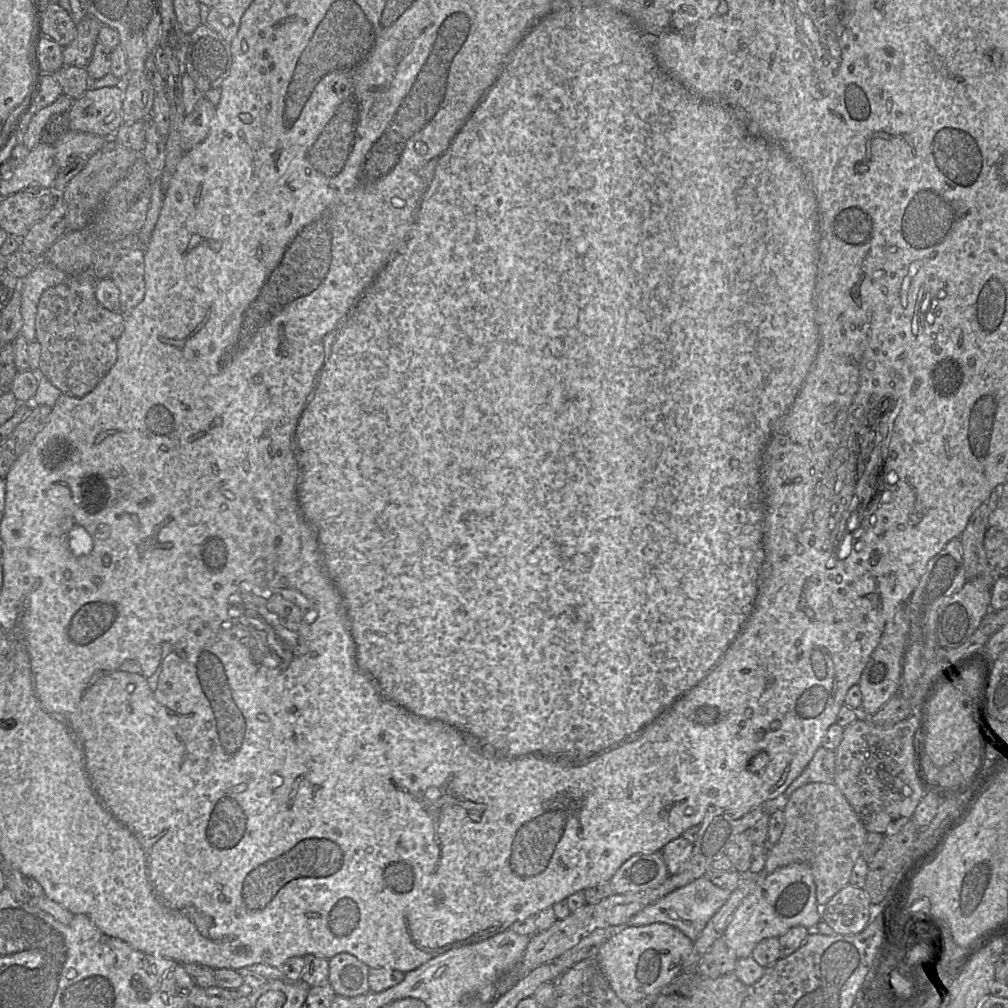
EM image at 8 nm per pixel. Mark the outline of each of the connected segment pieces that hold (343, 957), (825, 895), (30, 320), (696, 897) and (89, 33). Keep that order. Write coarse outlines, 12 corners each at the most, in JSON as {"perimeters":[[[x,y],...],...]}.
{"perimeters":[[[349,953],[329,960],[336,995],[369,993],[369,969]],[[834,783],[783,807],[764,874],[808,864],[824,907],[848,885],[868,832]],[[38,260],[22,278],[21,333],[36,340],[42,293],[70,275]],[[702,876],[625,926],[666,923],[695,941],[731,893]],[[85,14],[63,48],[64,66],[85,67],[102,23]]]}

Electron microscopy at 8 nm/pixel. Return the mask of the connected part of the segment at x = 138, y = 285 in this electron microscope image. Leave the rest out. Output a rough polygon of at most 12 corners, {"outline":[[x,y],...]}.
{"outline":[[145,248],[114,264],[109,278],[119,289],[121,312],[145,294]]}

